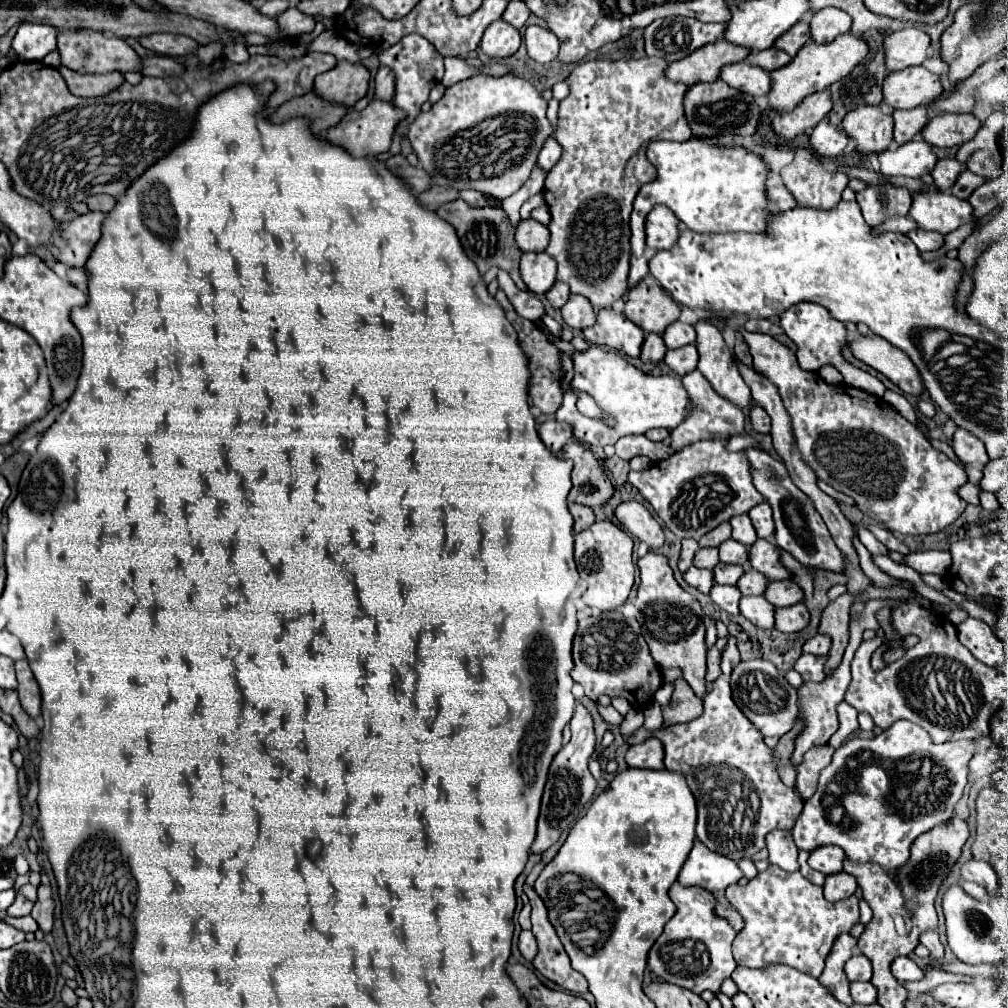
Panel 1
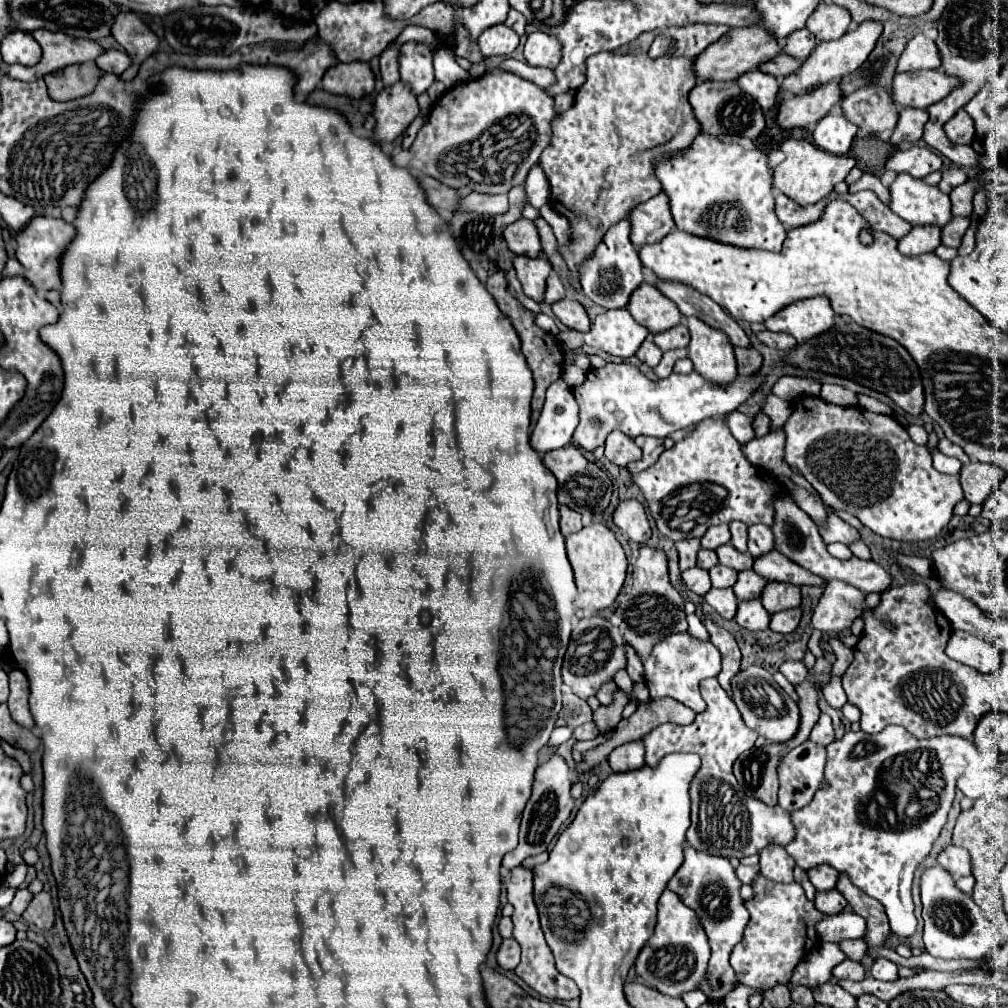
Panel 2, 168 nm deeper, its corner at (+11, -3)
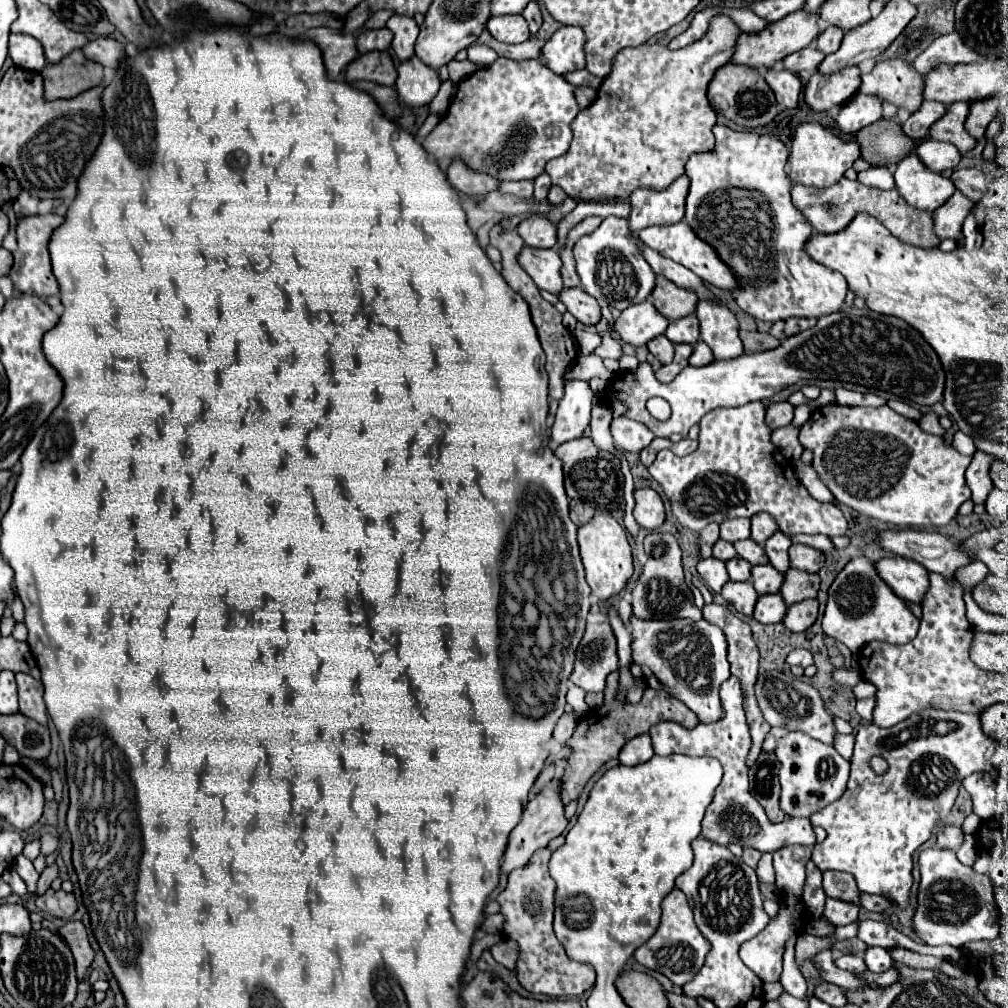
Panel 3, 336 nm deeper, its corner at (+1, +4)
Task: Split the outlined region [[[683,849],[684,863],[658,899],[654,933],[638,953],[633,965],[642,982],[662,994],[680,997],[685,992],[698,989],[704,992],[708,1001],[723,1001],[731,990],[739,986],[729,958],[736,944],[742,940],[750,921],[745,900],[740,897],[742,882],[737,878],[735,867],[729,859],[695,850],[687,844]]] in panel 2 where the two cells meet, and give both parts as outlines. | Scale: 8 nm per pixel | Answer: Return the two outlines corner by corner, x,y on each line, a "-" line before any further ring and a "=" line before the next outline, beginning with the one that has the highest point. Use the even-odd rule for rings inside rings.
687,844
683,849
684,863
669,880
667,889
678,895
685,906
697,912
698,922
708,937
711,958
706,975
697,989
704,992
708,1001
723,1001
731,990
739,986
729,958
736,944
742,940
750,921
745,900
740,897
742,882
737,878
735,867
729,859
695,850
=
664,889
657,903
654,933
640,950
633,964
636,975
645,985
662,994
680,997
685,992
697,990
701,985
710,958
710,944
698,922
697,912
685,906
674,892

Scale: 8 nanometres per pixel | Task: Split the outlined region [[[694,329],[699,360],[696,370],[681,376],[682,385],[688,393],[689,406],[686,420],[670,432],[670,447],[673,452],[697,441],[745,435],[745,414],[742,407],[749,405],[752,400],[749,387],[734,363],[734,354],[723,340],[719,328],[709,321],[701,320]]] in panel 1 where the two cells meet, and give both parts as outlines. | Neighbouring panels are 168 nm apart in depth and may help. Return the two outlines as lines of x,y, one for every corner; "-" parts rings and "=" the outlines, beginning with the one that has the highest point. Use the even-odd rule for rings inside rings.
701,320
694,326
694,329
696,331
696,348
699,357
696,371
701,372
706,381
712,385
714,393
717,393
720,397
724,397
725,400
739,408
749,405
752,400
751,392
744,379
741,378
741,374
734,363
734,354
723,340
719,328
709,321
=
694,370
686,373
686,375
681,376
681,382
688,393
689,406
686,420
681,421
681,424
677,425
677,428
670,432
670,447
673,452
687,445
697,443
697,441
728,439
746,434
745,414
743,414
742,408
733,405
733,403
725,400
724,397
714,393
712,385
706,381
701,372

